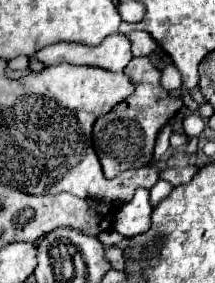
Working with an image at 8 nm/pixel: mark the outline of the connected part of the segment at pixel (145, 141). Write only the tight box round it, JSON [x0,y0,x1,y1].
[92,58,182,178]

